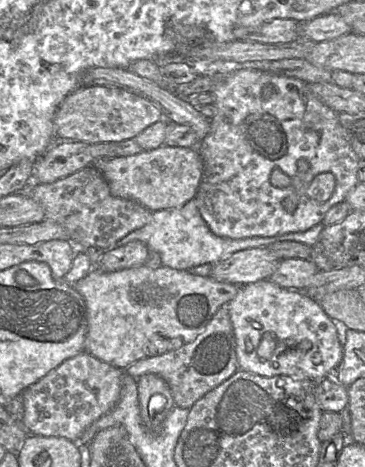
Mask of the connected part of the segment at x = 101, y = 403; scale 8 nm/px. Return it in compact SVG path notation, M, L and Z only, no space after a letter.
M80 353L21 393L24 413L20 423L29 435L63 437L78 442L88 426L116 406L123 372L88 353Z

